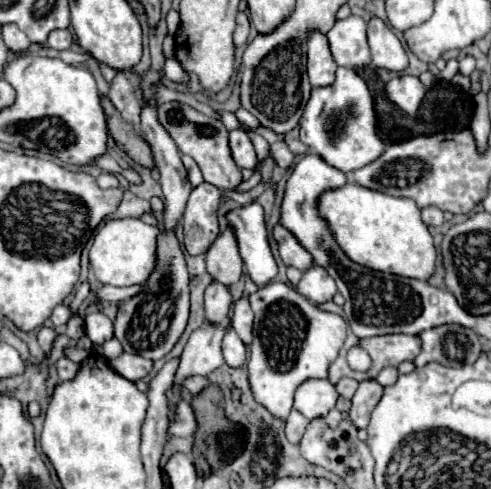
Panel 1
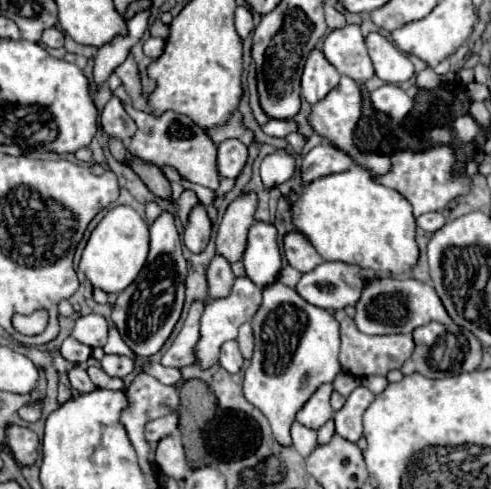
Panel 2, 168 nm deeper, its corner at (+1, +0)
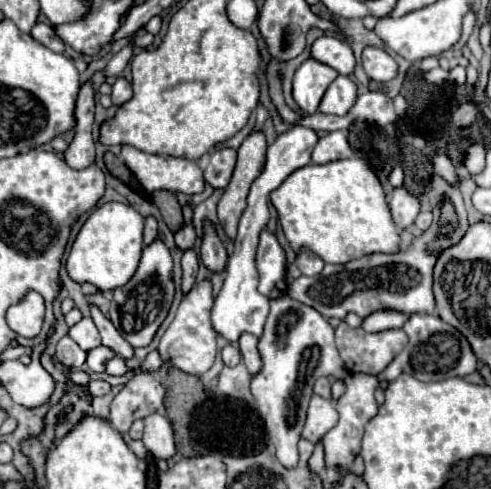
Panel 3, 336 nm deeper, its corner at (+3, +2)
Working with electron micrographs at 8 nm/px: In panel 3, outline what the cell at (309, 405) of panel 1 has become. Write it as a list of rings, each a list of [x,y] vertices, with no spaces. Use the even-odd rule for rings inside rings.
[[[313,396],[311,402],[309,402],[303,436],[315,444],[335,424],[337,424],[337,410],[335,410],[335,406],[329,400],[321,398],[321,396]]]

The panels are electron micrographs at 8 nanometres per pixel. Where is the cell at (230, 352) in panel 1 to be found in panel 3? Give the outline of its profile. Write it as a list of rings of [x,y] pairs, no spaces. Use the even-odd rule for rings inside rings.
[[[227,344],[227,346],[221,350],[221,354],[223,354],[223,362],[225,362],[225,366],[237,366],[239,360],[241,360],[239,350],[237,350],[235,346],[231,346],[231,344]]]

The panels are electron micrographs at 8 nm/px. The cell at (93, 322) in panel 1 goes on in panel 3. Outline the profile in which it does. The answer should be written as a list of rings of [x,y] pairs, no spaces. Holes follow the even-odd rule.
[[[91,316],[83,318],[81,322],[77,322],[75,326],[71,326],[69,330],[69,336],[83,348],[83,350],[93,350],[97,346],[101,346],[101,336],[99,336],[99,330],[93,322]]]

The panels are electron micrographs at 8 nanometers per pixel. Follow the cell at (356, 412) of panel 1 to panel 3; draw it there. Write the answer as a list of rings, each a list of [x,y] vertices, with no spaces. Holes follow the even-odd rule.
[[[347,374],[345,378],[345,394],[337,400],[337,412],[339,412],[339,422],[333,426],[325,436],[323,436],[323,446],[325,446],[325,464],[327,466],[351,466],[353,458],[361,450],[361,436],[363,436],[363,426],[377,414],[377,402],[373,396],[373,390],[377,388],[379,380],[369,374]]]

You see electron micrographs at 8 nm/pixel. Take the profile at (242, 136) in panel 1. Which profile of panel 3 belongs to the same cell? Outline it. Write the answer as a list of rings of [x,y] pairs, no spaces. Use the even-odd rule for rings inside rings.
[[[221,148],[211,152],[205,166],[207,184],[211,184],[213,188],[225,188],[229,184],[229,178],[233,176],[235,162],[237,162],[235,148]]]

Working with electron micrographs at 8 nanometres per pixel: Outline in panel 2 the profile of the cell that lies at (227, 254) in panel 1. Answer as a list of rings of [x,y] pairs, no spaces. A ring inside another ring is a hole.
[[[255,192],[239,194],[227,206],[217,230],[217,254],[225,256],[229,262],[237,262],[243,258],[247,246],[247,232],[251,224],[255,224],[255,210]]]

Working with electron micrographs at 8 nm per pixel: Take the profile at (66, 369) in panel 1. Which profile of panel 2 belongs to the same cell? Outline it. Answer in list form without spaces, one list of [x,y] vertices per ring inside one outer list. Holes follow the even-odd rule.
[[[75,366],[73,370],[69,370],[69,380],[71,380],[71,386],[73,386],[75,390],[79,390],[81,394],[87,394],[87,392],[97,390],[97,386],[89,380],[85,368],[81,368],[81,366]]]

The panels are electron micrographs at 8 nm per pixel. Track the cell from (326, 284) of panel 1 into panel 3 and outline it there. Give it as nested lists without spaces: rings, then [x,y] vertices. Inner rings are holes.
[[[441,176],[431,178],[431,194],[429,202],[435,208],[433,224],[413,240],[407,252],[397,254],[369,254],[359,260],[351,260],[347,264],[325,264],[321,274],[317,276],[299,276],[287,290],[287,294],[315,310],[319,310],[325,318],[345,318],[347,312],[355,312],[365,318],[373,310],[393,308],[407,314],[425,312],[431,314],[435,308],[433,292],[431,292],[431,272],[433,262],[437,260],[437,252],[445,246],[453,246],[453,242],[461,240],[461,234],[469,228],[467,212],[463,206],[463,198],[459,188],[445,182]]]

